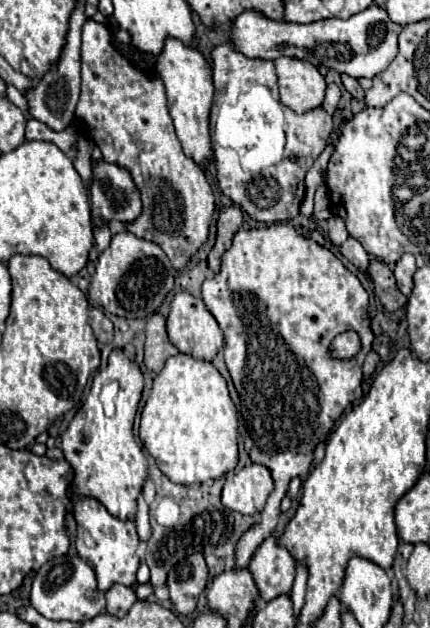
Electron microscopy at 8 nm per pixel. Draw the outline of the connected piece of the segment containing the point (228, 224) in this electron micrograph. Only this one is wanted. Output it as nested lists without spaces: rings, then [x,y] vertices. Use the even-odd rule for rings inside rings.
[[[231,205],[229,209],[225,209],[219,219],[217,219],[217,241],[207,257],[207,263],[209,263],[209,269],[213,273],[219,271],[219,257],[223,255],[223,251],[227,251],[231,247],[231,239],[233,235],[237,233],[237,229],[241,227],[241,221],[243,221],[243,213],[241,213],[241,207],[237,205]]]

